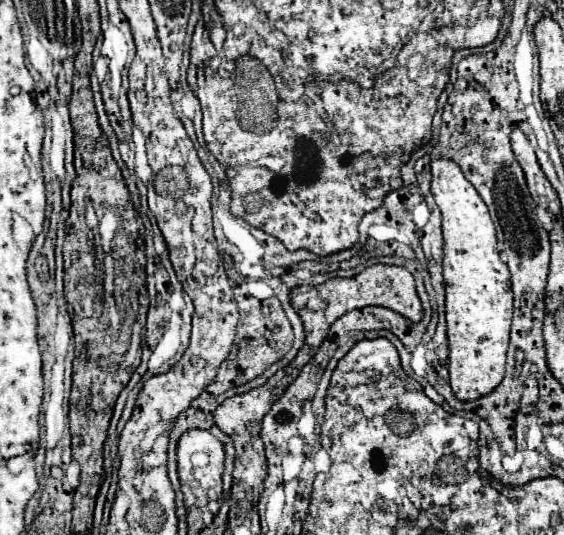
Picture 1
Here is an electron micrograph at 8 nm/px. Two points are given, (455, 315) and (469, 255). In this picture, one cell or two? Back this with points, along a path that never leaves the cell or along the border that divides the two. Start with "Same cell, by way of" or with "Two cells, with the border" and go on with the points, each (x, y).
Same cell, by way of (466, 287)

